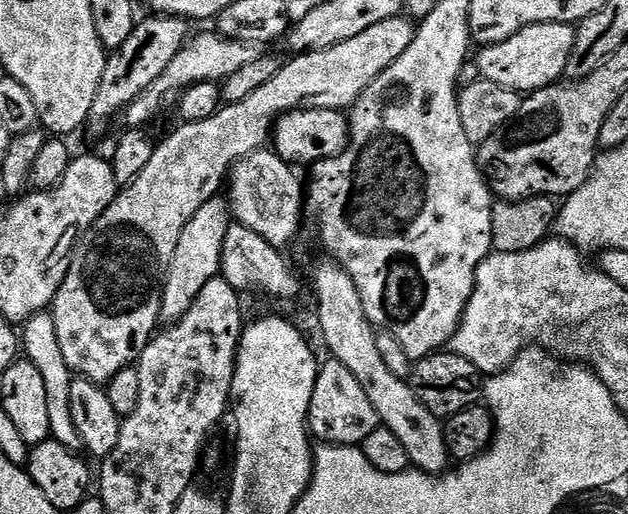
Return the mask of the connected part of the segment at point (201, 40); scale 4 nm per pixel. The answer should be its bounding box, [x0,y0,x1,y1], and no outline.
[123,32,263,127]

